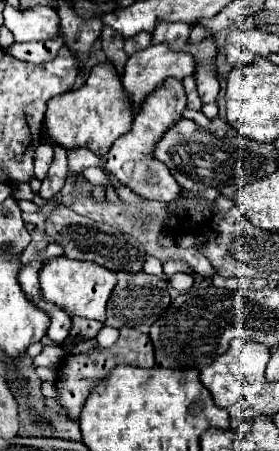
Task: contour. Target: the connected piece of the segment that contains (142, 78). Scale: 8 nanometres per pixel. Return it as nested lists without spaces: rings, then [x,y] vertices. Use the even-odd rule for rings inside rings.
[[[152,45],[148,49],[144,49],[144,51],[134,53],[128,59],[128,63],[124,67],[124,75],[122,75],[122,87],[130,95],[132,111],[136,113],[142,107],[142,103],[146,101],[146,97],[152,91],[156,91],[168,77],[174,77],[174,79],[182,81],[186,75],[192,75],[192,73],[194,73],[194,59],[188,53],[172,51],[166,45]]]

